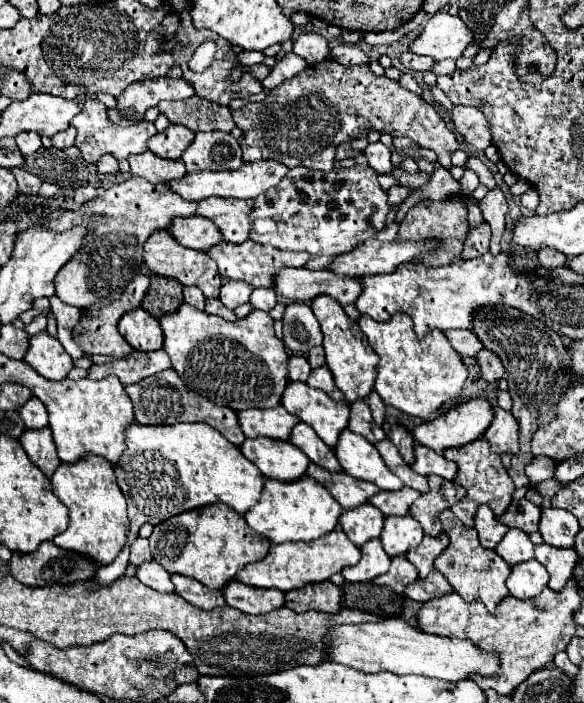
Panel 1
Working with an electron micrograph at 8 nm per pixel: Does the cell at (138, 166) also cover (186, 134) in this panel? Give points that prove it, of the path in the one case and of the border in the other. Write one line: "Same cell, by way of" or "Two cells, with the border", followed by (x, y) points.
Two cells, with the border (148, 150), (158, 155), (158, 157), (163, 157), (164, 159), (178, 160), (182, 158)

